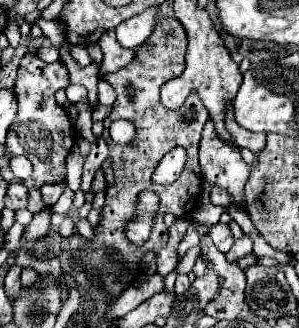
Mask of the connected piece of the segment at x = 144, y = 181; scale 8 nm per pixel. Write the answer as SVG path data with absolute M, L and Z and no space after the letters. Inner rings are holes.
M164 16L164 18L160 18L156 22L156 26L154 26L152 34L148 36L148 40L134 50L132 62L128 66L124 66L122 70L104 76L104 80L118 94L118 98L116 98L116 102L112 106L110 116L104 120L104 134L102 134L104 140L108 142L108 150L110 150L108 152L108 158L102 164L102 170L106 172L106 182L108 182L108 188L106 188L106 204L102 208L102 220L94 228L94 238L92 240L86 240L70 256L72 256L74 262L78 262L80 266L84 266L84 270L88 274L102 278L102 282L104 282L104 294L108 298L112 298L112 300L118 298L128 288L128 282L124 280L124 270L116 270L114 266L122 264L134 276L140 274L140 270L142 270L142 258L148 252L158 254L158 250L162 250L168 244L168 228L164 224L164 214L166 212L172 212L176 216L190 216L194 212L194 208L196 208L196 200L202 194L202 188L200 186L202 186L204 180L202 180L200 164L198 164L198 146L200 146L202 126L208 120L208 110L200 102L200 98L198 98L196 92L186 98L186 102L182 104L180 110L168 110L168 108L164 108L160 104L160 86L164 82L180 76L184 72L186 46L188 46L188 40L186 40L184 26L176 18ZM128 82L136 88L136 96L132 100L126 96L126 84ZM188 112L194 112L192 120L186 120L184 118ZM118 118L132 120L134 126L136 126L136 136L126 146L114 144L112 138L108 136L108 124L112 124ZM174 146L184 146L186 152L188 152L188 162L186 162L184 172L180 174L178 182L174 182L168 188L158 186L158 184L152 184L150 178L152 178L154 168L158 166L158 162L162 160L162 156L168 150L172 150ZM142 190L152 190L154 194L158 194L158 198L160 198L160 210L158 210L158 216L154 220L154 228L152 228L152 234L150 234L148 242L142 248L134 248L126 240L126 236L124 236L124 226L126 226L126 220L130 220L136 214L134 204L136 204L136 198L138 198L138 194Z

